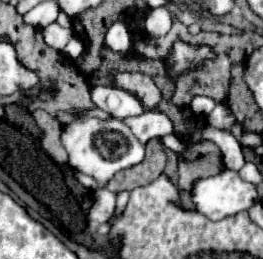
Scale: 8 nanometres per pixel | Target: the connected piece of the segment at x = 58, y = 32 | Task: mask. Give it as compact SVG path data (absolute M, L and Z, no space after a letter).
M54 22L44 28L44 42L56 50L62 50L68 44L68 30Z

